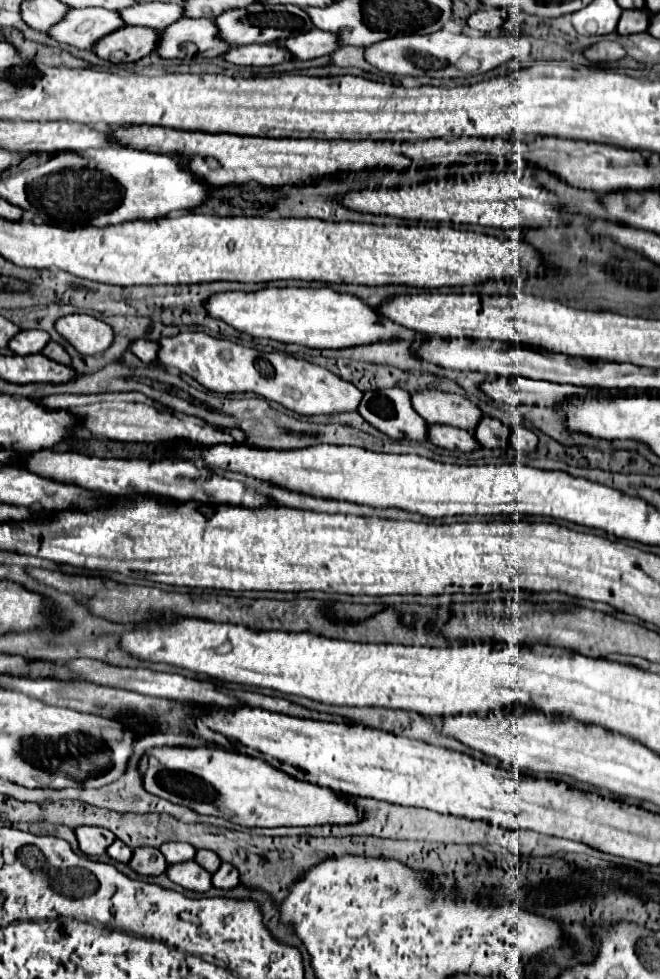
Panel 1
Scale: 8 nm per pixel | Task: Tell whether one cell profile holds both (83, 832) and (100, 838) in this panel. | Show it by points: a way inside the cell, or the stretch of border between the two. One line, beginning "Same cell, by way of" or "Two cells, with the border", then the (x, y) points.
Same cell, by way of (91, 834)

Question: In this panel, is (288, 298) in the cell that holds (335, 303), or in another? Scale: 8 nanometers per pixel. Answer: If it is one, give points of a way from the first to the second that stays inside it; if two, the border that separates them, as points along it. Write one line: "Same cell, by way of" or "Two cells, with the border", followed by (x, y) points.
Same cell, by way of (310, 296)

